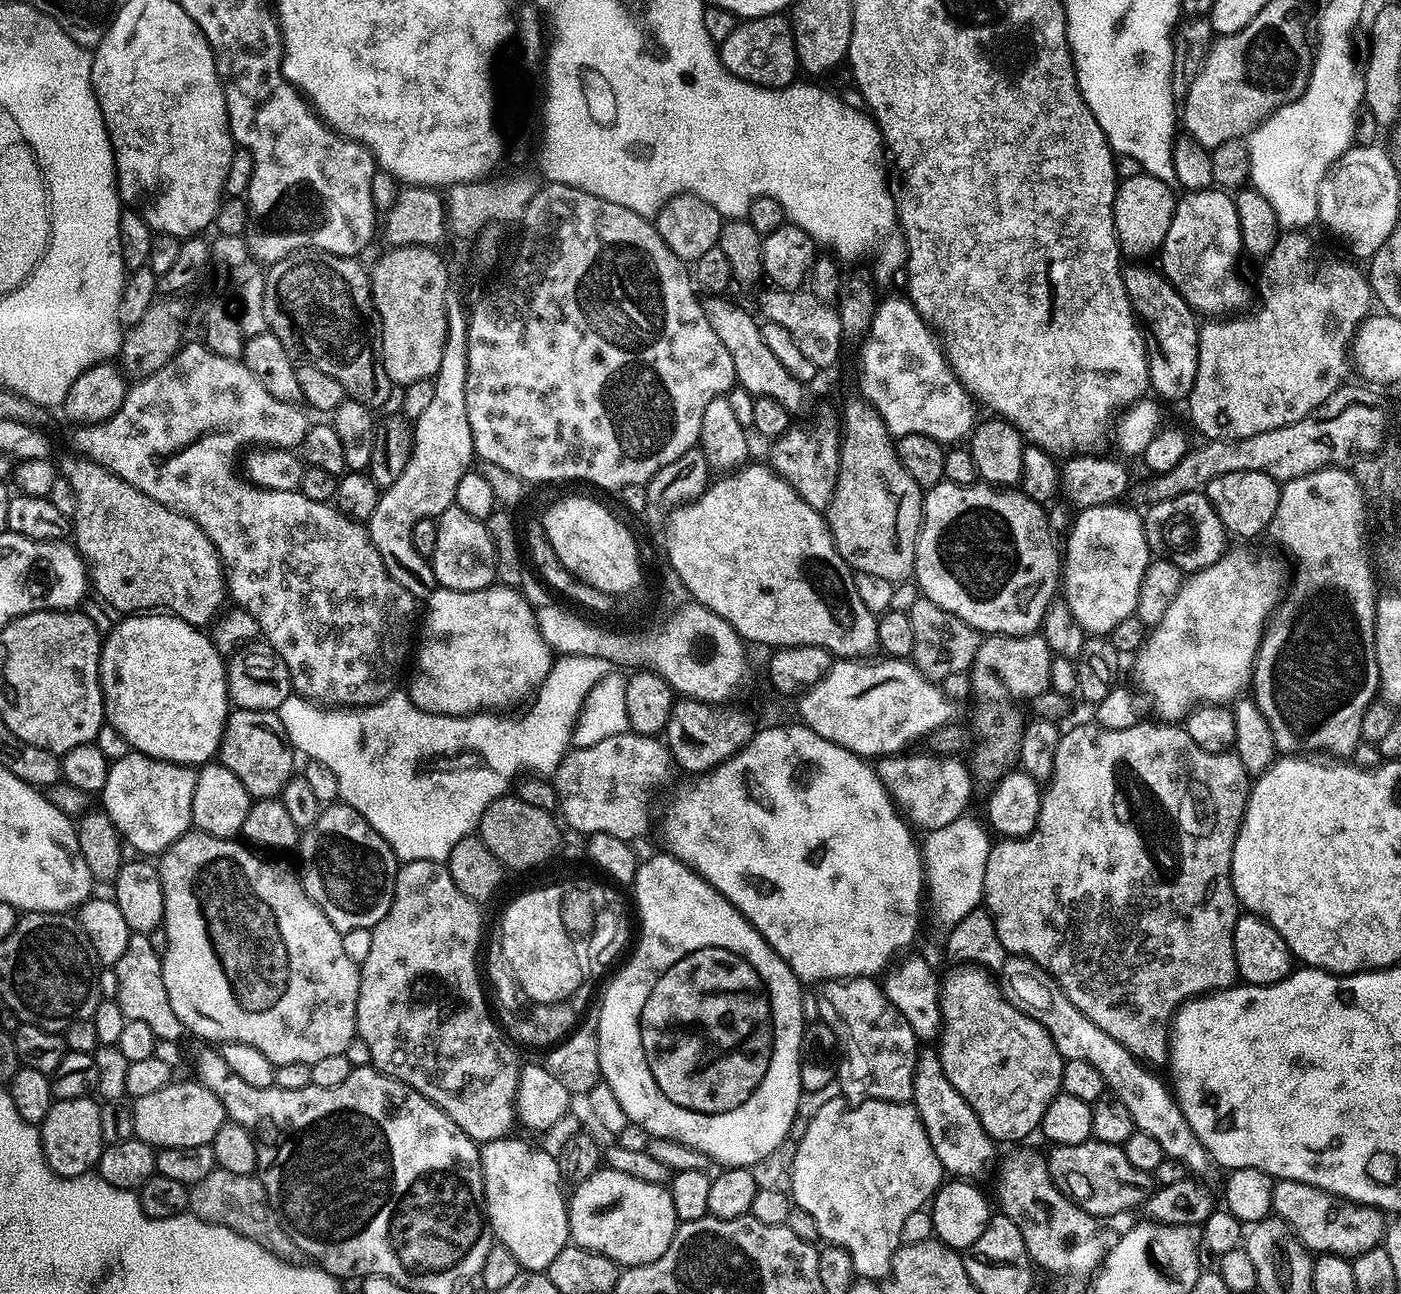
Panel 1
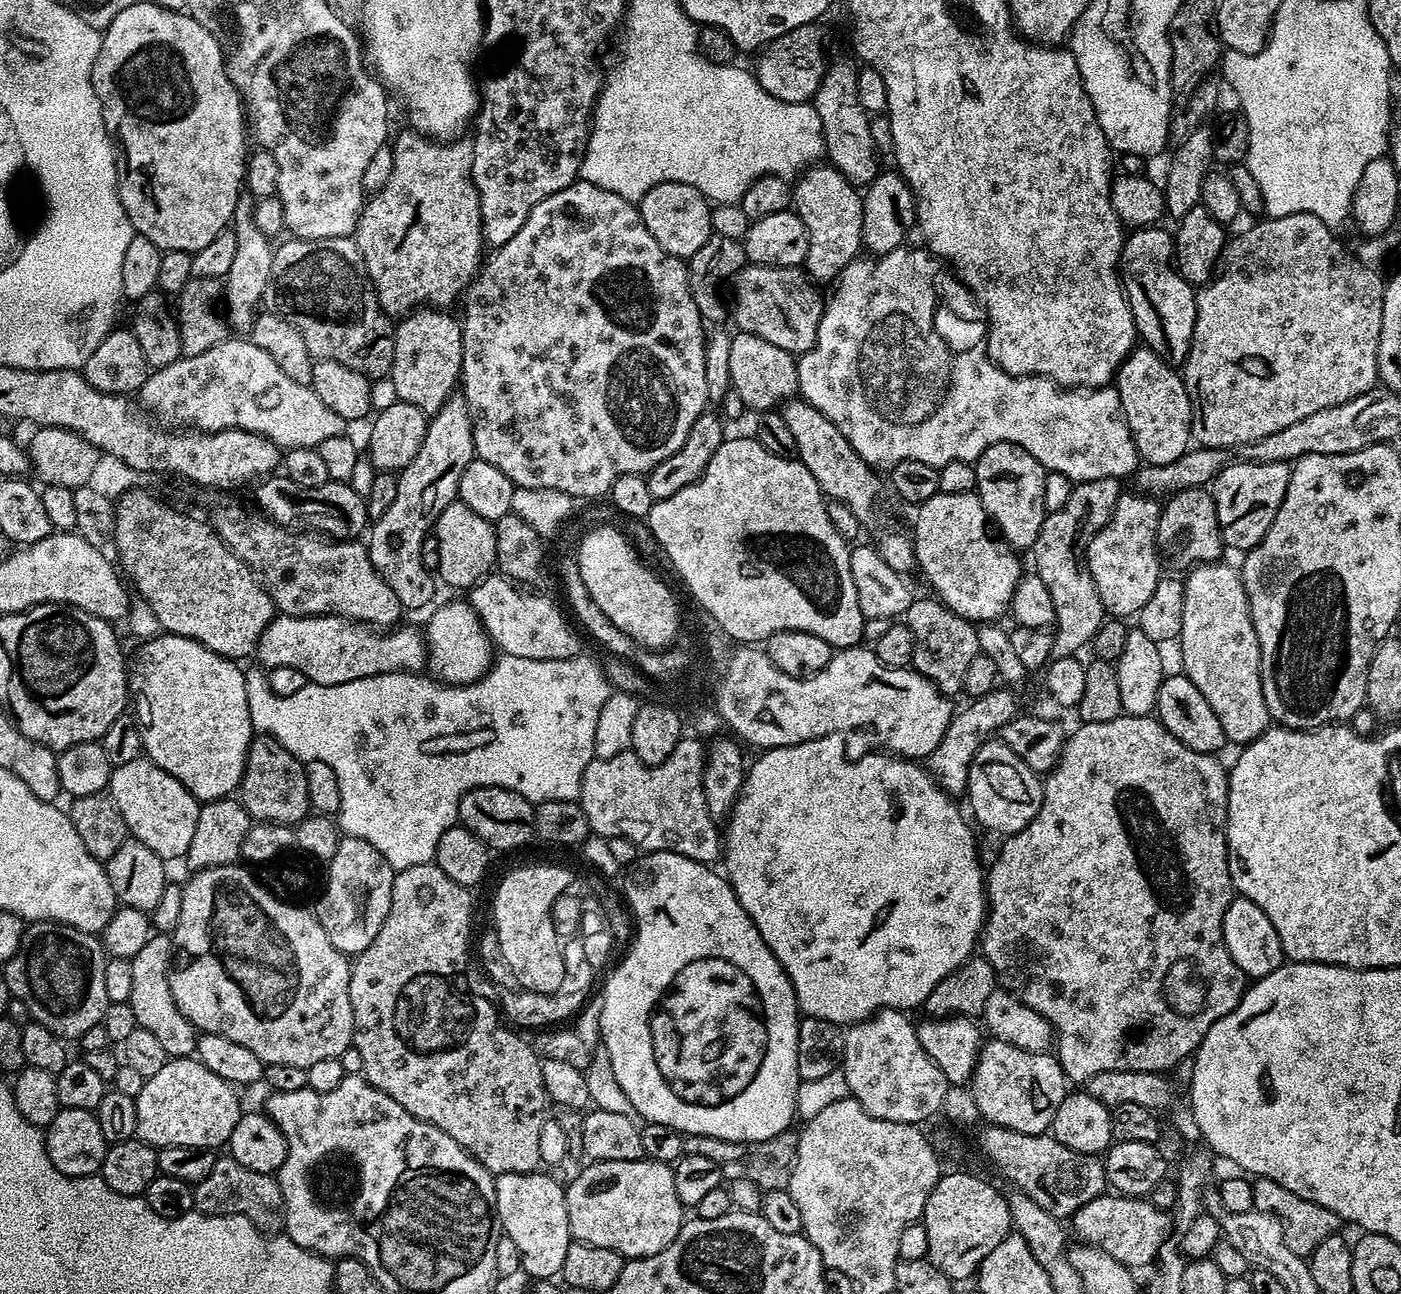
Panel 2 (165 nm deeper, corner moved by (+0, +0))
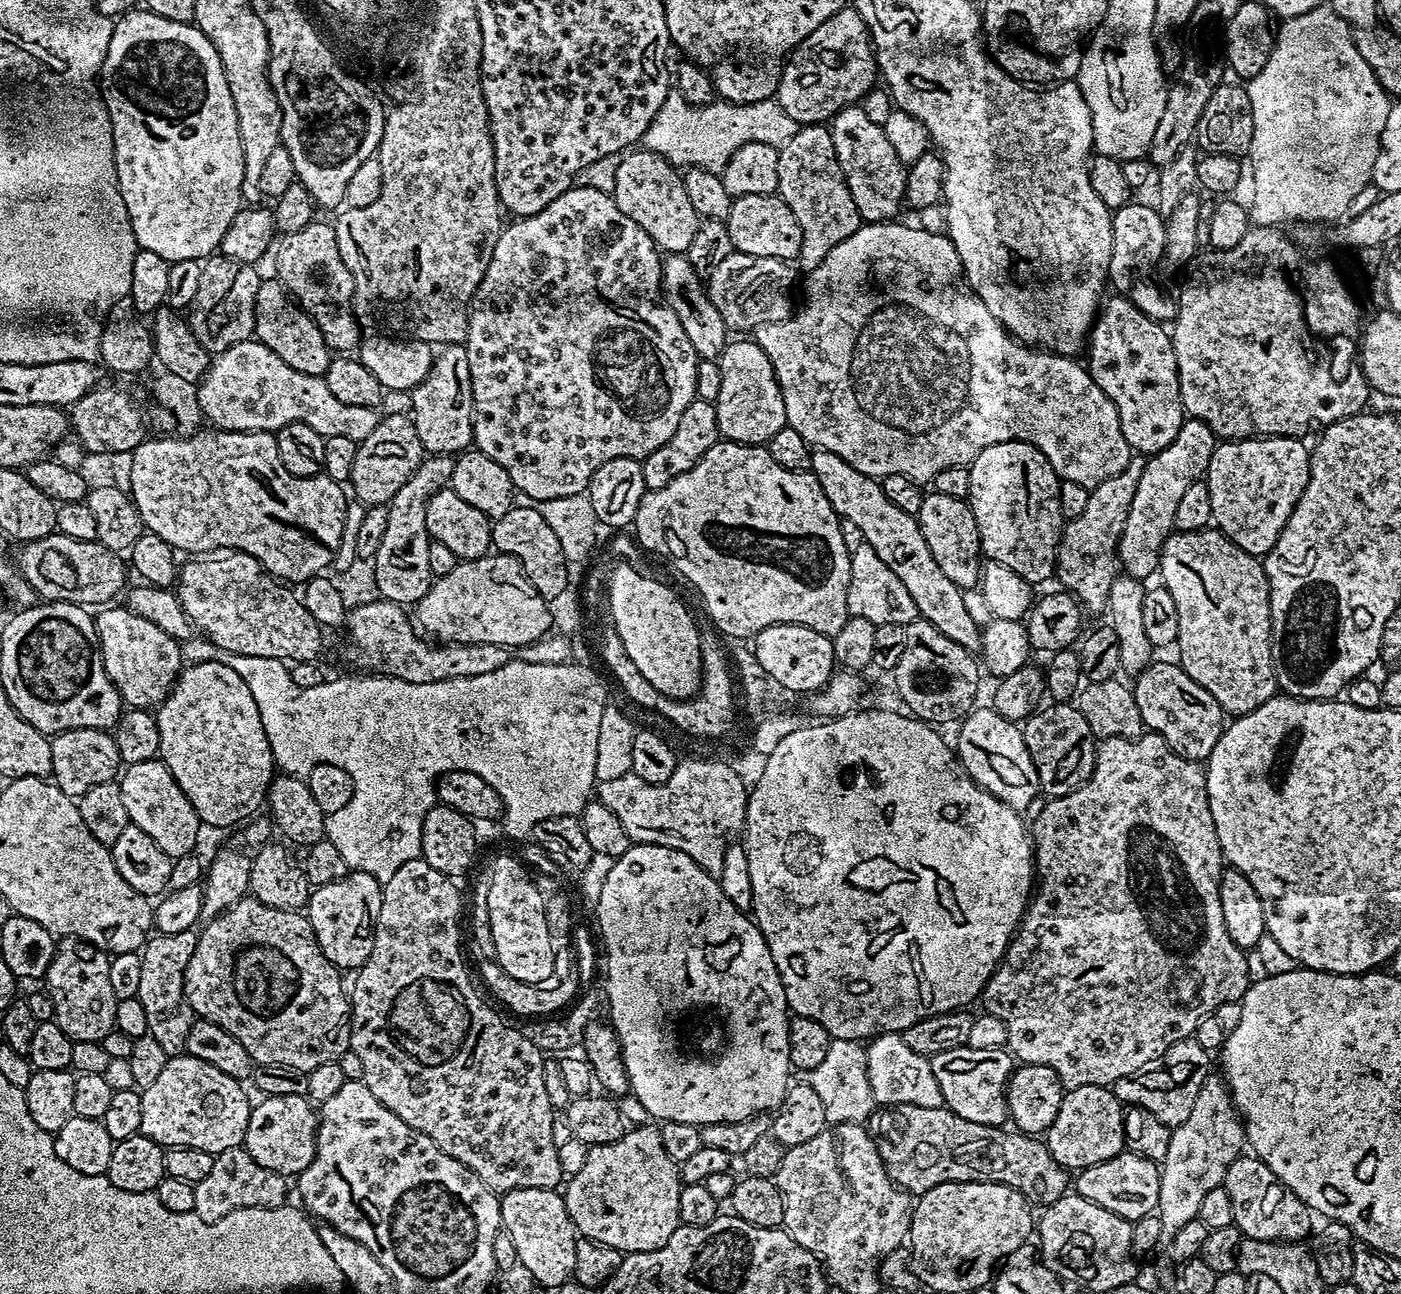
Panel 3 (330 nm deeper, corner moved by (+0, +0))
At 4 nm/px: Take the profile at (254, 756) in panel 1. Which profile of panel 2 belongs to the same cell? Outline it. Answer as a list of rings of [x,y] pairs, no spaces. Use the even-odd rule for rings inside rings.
[[[263,734],[253,735],[246,754],[246,766],[244,767],[244,777],[240,780],[238,799],[246,811],[252,815],[253,821],[265,820],[295,826],[303,816],[309,815],[310,812],[304,764],[297,760],[294,754],[290,754],[290,750],[286,750],[286,746],[282,746],[282,742],[278,742],[274,737]]]

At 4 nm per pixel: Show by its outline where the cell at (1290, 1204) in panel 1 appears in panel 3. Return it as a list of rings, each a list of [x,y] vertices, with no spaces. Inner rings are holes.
[[[1241,1154],[1226,1170],[1226,1178],[1222,1187],[1226,1194],[1230,1194],[1230,1202],[1234,1209],[1232,1219],[1236,1229],[1240,1231],[1241,1237],[1249,1240],[1287,1240],[1289,1242],[1304,1242],[1313,1235],[1312,1220],[1314,1213],[1312,1209],[1305,1206],[1302,1198],[1298,1198],[1281,1182],[1277,1176],[1266,1166],[1255,1154]]]

